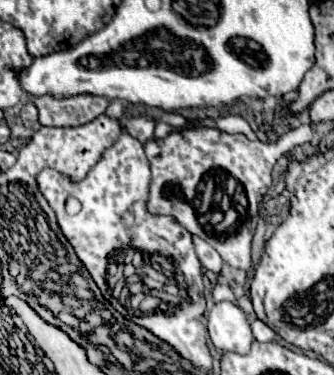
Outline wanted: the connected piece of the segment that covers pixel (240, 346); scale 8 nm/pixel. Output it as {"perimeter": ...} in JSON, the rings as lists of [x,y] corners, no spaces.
{"perimeter":[[[228,301],[216,303],[212,307],[208,315],[208,333],[214,347],[222,353],[234,351],[244,355],[250,351],[254,341],[246,313]]]}

